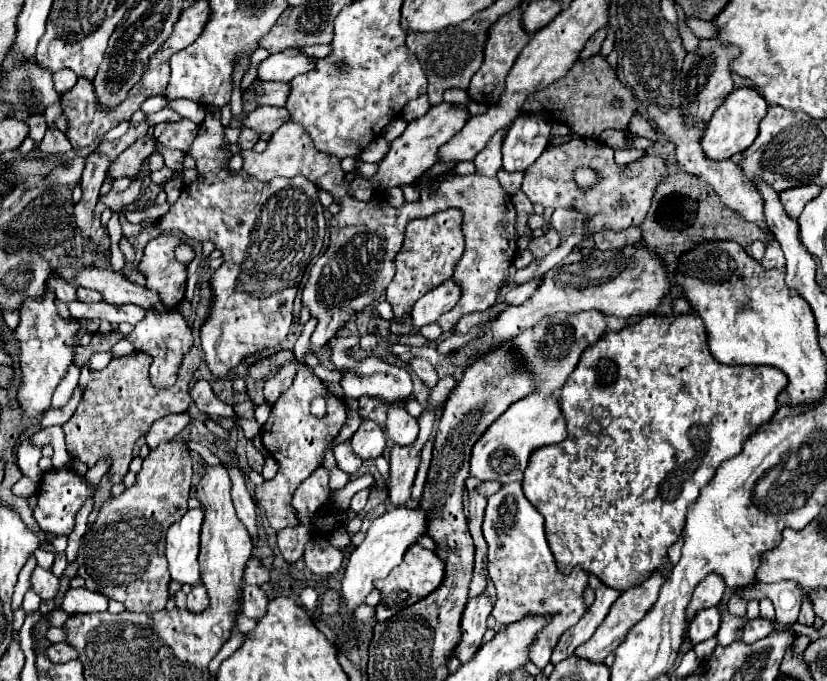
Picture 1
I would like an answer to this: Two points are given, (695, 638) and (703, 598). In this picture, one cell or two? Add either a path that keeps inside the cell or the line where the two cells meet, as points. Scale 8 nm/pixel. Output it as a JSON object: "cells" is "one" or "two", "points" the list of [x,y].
{"cells":"two","points":[[688,626],[692,623],[694,616],[696,616],[698,612],[704,611],[706,610],[706,608],[717,607]]}

